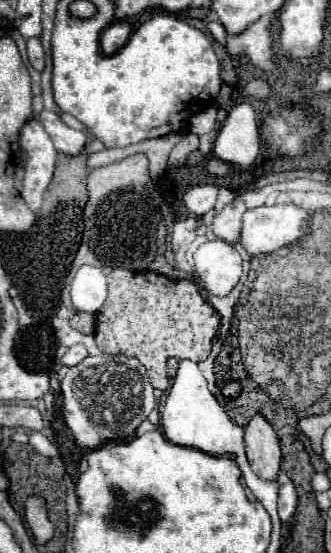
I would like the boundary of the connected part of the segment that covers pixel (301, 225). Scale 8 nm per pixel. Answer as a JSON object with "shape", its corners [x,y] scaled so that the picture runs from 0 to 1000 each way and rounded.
{"shape":[[[831,369],[831,373],[789,373],[746,380],[734,391],[734,416],[728,416],[728,441],[758,459],[819,459],[867,441],[885,441],[921,430],[940,420],[940,387],[891,369]]]}

